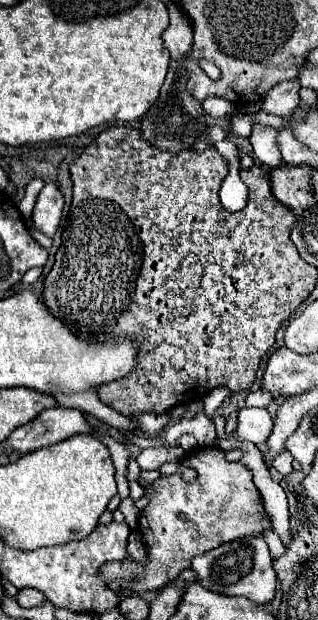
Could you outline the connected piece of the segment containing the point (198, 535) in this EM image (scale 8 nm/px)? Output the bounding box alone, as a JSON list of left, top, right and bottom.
[101,446,271,592]

